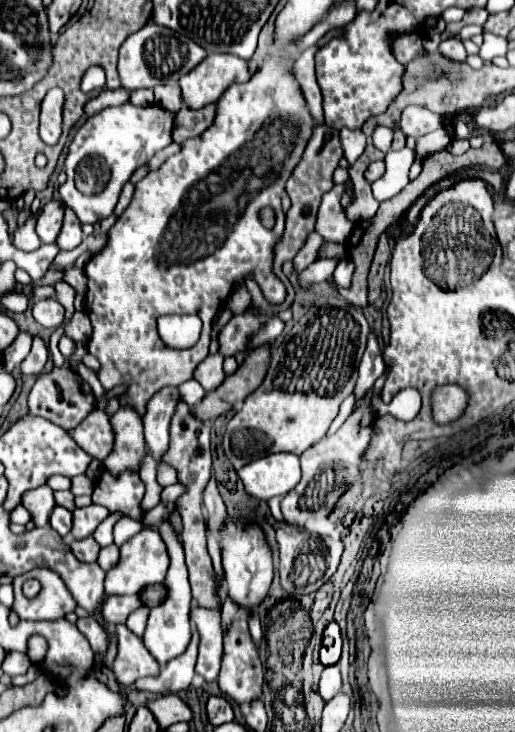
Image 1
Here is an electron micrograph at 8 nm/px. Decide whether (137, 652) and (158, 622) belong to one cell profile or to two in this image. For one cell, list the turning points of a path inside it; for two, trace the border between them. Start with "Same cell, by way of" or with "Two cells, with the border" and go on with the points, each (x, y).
Two cells, with the border (143, 637), (144, 644), (148, 647), (150, 654), (152, 654), (152, 656), (156, 658), (161, 667)

